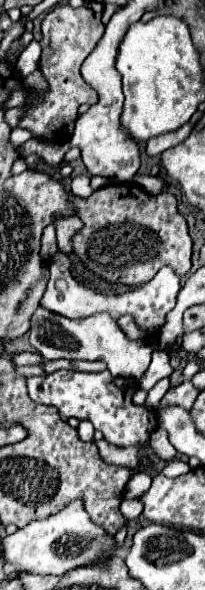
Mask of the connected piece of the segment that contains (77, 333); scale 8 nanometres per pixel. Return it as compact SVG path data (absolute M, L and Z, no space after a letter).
M38 308L32 316L30 344L44 358L44 362L66 358L66 360L102 360L108 364L112 376L124 376L140 382L150 364L152 348L146 340L130 340L118 322L110 314L92 314L88 318L70 320L58 314L52 314L44 308Z

